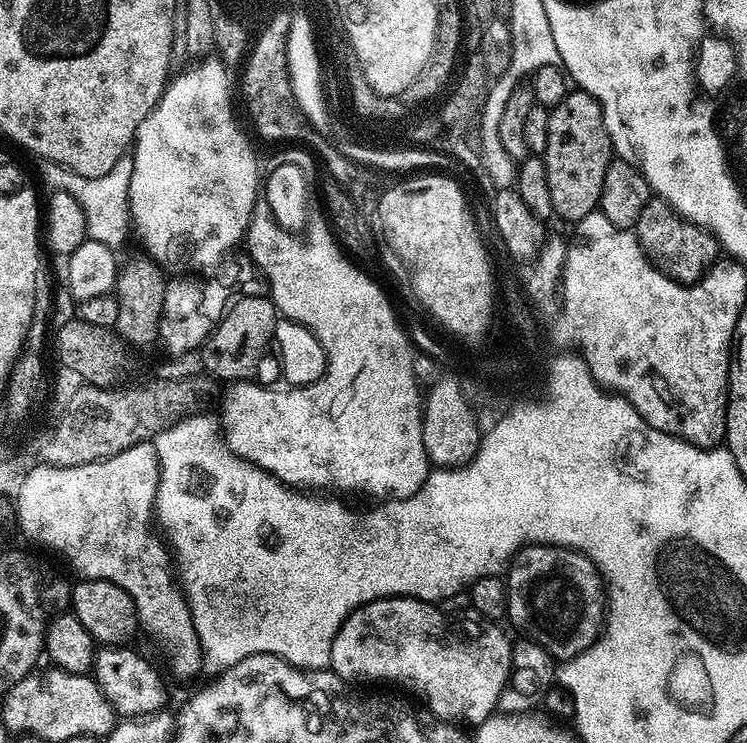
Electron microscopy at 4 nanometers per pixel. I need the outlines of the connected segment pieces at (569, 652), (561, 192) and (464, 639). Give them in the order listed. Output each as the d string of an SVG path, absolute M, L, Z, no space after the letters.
M528 544L508 561L507 572L509 597L524 604L529 618L544 635L542 645L553 661L570 662L592 647L604 626L606 589L591 560L575 548Z
M569 91L568 96L551 109L542 159L546 166L546 180L550 182L550 200L554 202L557 217L582 222L599 209L602 182L606 182L606 170L612 165L614 153L602 106L589 92Z
M390 596L363 604L351 612L334 638L331 671L349 682L381 680L384 684L397 684L413 692L436 719L460 726L479 726L497 711L500 695L509 685L514 644L512 640L508 641L499 623L472 614L457 615L454 620L456 628L451 622L435 603L414 600L410 596Z

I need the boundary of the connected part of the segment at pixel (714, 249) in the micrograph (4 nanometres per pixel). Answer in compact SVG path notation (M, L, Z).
M653 195L646 202L642 214L638 214L638 222L634 229L634 235L640 240L644 248L643 255L656 267L656 271L666 274L670 279L679 284L696 284L707 272L712 270L717 263L722 249L715 236L705 228L699 228L694 222L690 222L685 216L672 209L670 202L666 202L661 196Z

